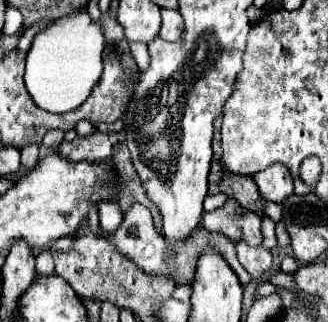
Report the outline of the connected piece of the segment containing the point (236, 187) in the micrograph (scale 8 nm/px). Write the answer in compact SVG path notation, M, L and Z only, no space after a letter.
M222 117L214 121L214 157L212 157L212 169L210 169L210 179L208 179L208 193L224 193L230 199L236 199L244 209L258 213L264 217L264 199L256 187L256 183L248 175L234 175L222 165L222 147L220 147L220 125Z

